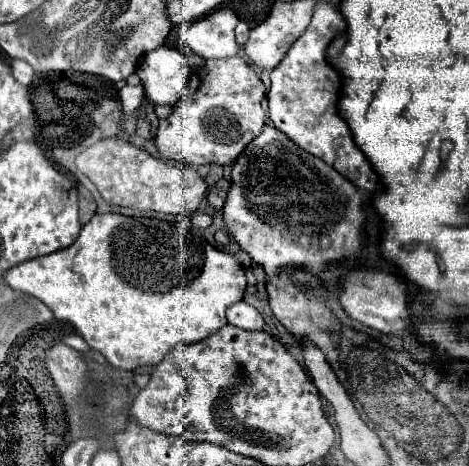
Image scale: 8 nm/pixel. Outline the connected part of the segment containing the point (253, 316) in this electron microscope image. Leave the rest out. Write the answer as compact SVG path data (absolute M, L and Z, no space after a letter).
M237 301L227 309L227 321L247 331L261 331L263 329L263 315L249 303Z

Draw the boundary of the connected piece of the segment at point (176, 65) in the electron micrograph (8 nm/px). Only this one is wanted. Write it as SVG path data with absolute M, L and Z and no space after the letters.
M163 45L149 51L135 73L141 77L145 97L153 105L173 105L185 91L189 67L180 51Z

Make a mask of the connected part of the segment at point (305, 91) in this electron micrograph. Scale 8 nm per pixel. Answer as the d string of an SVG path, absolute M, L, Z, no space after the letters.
M329 3L315 5L315 13L307 31L291 45L281 63L271 71L271 87L267 93L269 117L275 123L275 127L303 151L323 159L337 173L345 175L347 181L355 183L355 187L373 193L379 191L381 185L369 161L353 143L349 127L337 115L337 91L341 89L341 77L325 61L327 45L343 29L345 21L337 7Z

